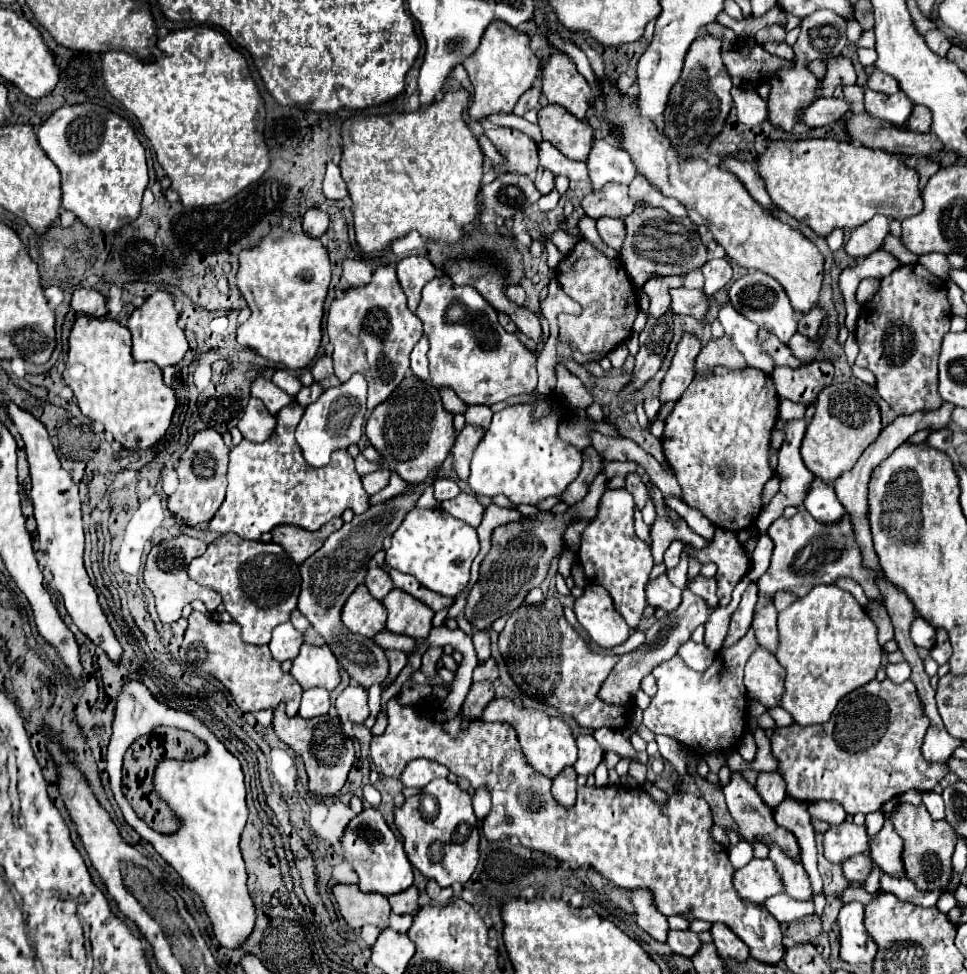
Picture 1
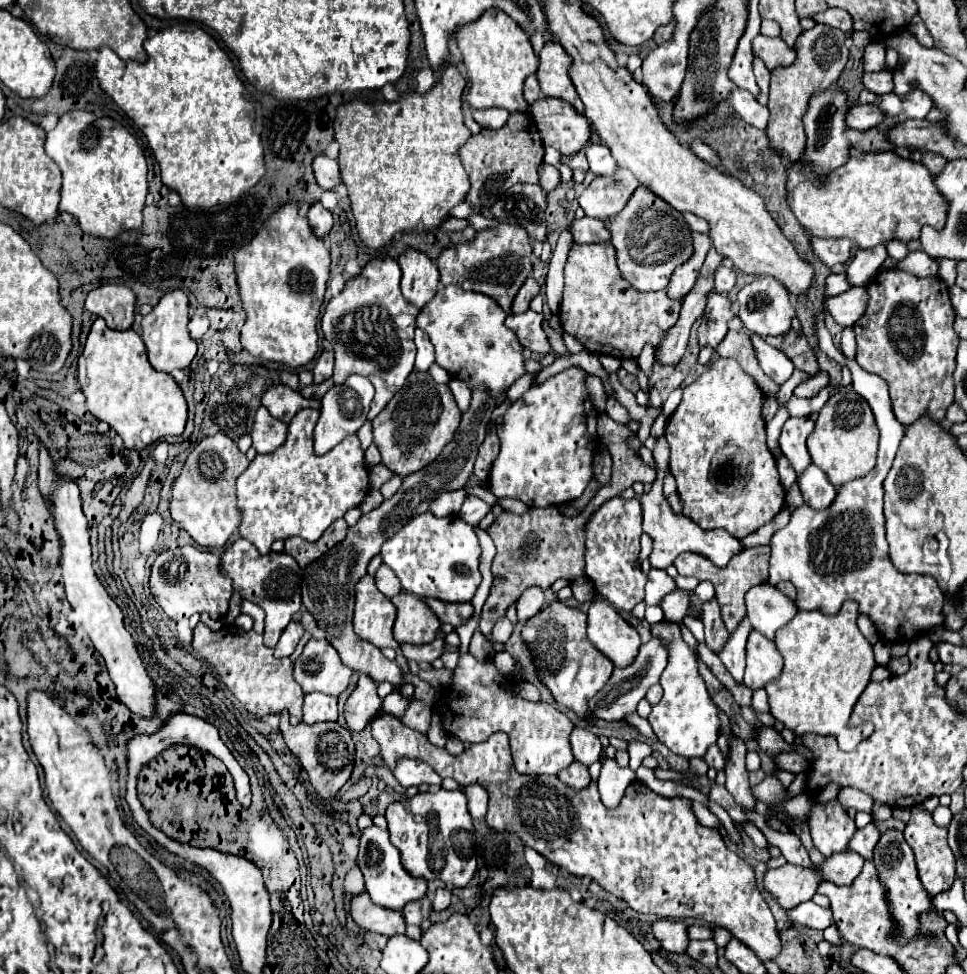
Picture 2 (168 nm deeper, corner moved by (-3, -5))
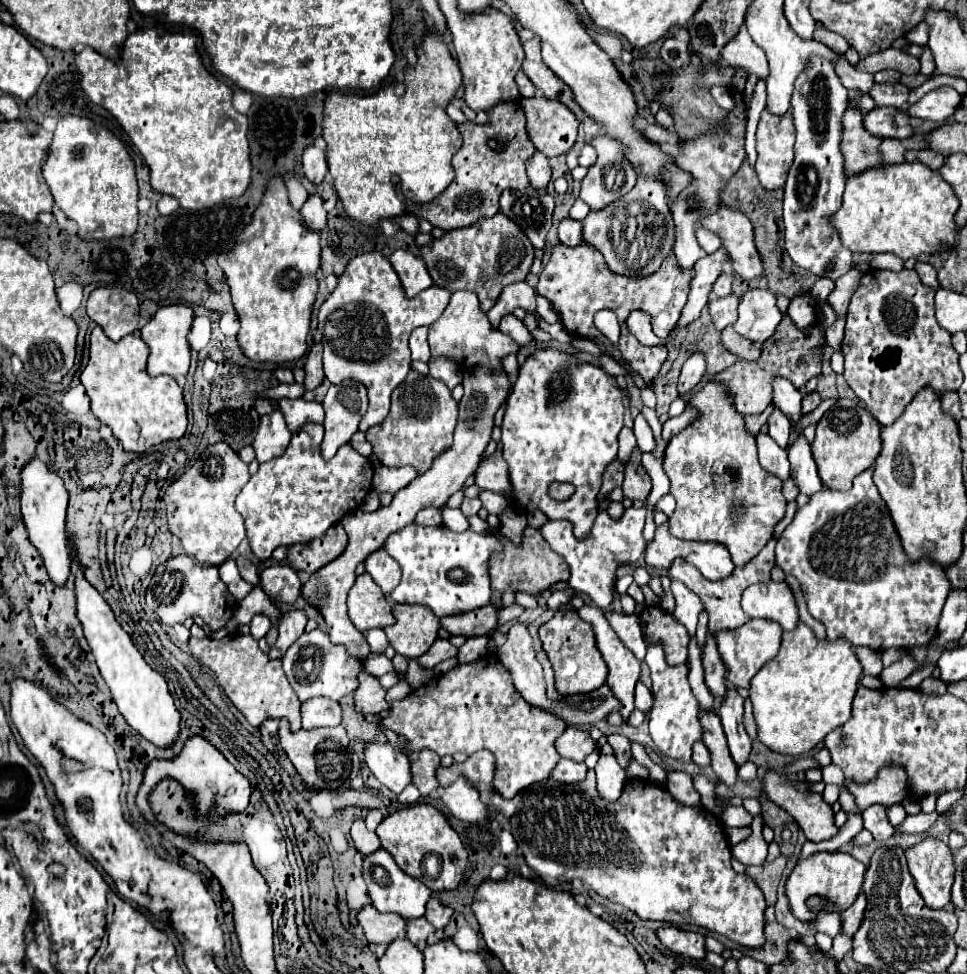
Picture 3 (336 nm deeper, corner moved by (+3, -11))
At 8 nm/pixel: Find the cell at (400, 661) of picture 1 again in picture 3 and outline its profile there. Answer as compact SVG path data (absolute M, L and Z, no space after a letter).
M381 629L367 631L365 639L367 639L367 643L369 643L373 653L385 653L385 649L389 647L389 641L387 641L387 637L385 637L385 633Z

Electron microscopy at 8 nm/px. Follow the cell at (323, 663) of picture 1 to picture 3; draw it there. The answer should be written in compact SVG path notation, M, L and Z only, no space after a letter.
M315 629L311 633L303 633L283 655L283 671L295 689L299 701L311 699L311 697L327 697L333 701L339 701L341 697L353 693L357 689L357 675L361 671L361 663L353 659L345 647L333 645L329 641L329 635Z

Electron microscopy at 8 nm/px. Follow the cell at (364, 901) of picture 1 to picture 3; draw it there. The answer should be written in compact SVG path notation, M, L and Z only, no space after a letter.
M365 905L357 913L359 927L363 929L369 943L385 943L405 937L405 919L395 913L379 913L373 905Z

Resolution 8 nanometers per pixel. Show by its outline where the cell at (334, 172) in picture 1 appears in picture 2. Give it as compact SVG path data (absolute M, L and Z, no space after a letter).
M321 153L313 159L313 175L321 189L333 189L341 181L337 161L329 159L325 153Z

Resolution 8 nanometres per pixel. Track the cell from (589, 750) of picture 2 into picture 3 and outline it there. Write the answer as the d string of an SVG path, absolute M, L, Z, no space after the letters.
M569 725L565 729L565 733L557 739L555 747L561 757L571 759L571 761L583 761L589 753L593 753L595 741L591 739L589 731L583 731L583 729Z

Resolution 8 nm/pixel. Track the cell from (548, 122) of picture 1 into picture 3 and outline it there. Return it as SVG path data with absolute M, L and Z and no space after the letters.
M537 95L521 99L521 107L527 115L529 139L535 143L539 153L551 159L573 147L579 121L563 103Z

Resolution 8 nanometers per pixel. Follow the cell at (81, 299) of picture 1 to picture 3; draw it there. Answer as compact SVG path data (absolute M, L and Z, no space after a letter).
M99 287L87 299L87 315L103 327L111 341L135 333L139 325L139 303L135 293L119 287Z

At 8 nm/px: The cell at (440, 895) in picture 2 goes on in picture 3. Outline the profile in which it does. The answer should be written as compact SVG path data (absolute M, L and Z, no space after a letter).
M429 899L425 917L427 917L427 921L429 921L435 929L443 929L443 927L449 923L449 917L451 917L451 915L453 915L453 909L451 909L451 907L445 907L439 899Z

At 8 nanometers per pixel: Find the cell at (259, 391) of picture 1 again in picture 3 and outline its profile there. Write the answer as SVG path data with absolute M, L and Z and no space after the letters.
M279 399L279 409L285 417L285 423L291 431L299 429L305 423L323 423L323 407L317 401L303 401L303 399Z

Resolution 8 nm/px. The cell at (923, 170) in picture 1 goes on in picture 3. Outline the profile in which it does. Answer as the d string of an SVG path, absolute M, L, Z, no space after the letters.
M923 149L923 151L917 151L917 161L921 161L927 167L931 167L933 171L937 171L943 165L945 159L943 159L943 155L939 155L939 153L931 151L931 149Z

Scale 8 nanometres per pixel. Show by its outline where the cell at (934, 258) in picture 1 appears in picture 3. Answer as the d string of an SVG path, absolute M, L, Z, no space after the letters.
M875 255L871 259L873 269L891 269L891 271L901 271L905 261L896 255Z

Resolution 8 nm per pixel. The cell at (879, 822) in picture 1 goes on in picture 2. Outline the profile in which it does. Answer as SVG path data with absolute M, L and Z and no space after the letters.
M869 823L863 829L857 829L855 831L853 839L849 841L849 849L861 853L865 859L871 859L873 849L875 849L875 843L879 841L879 837L881 837L879 829L873 823Z

